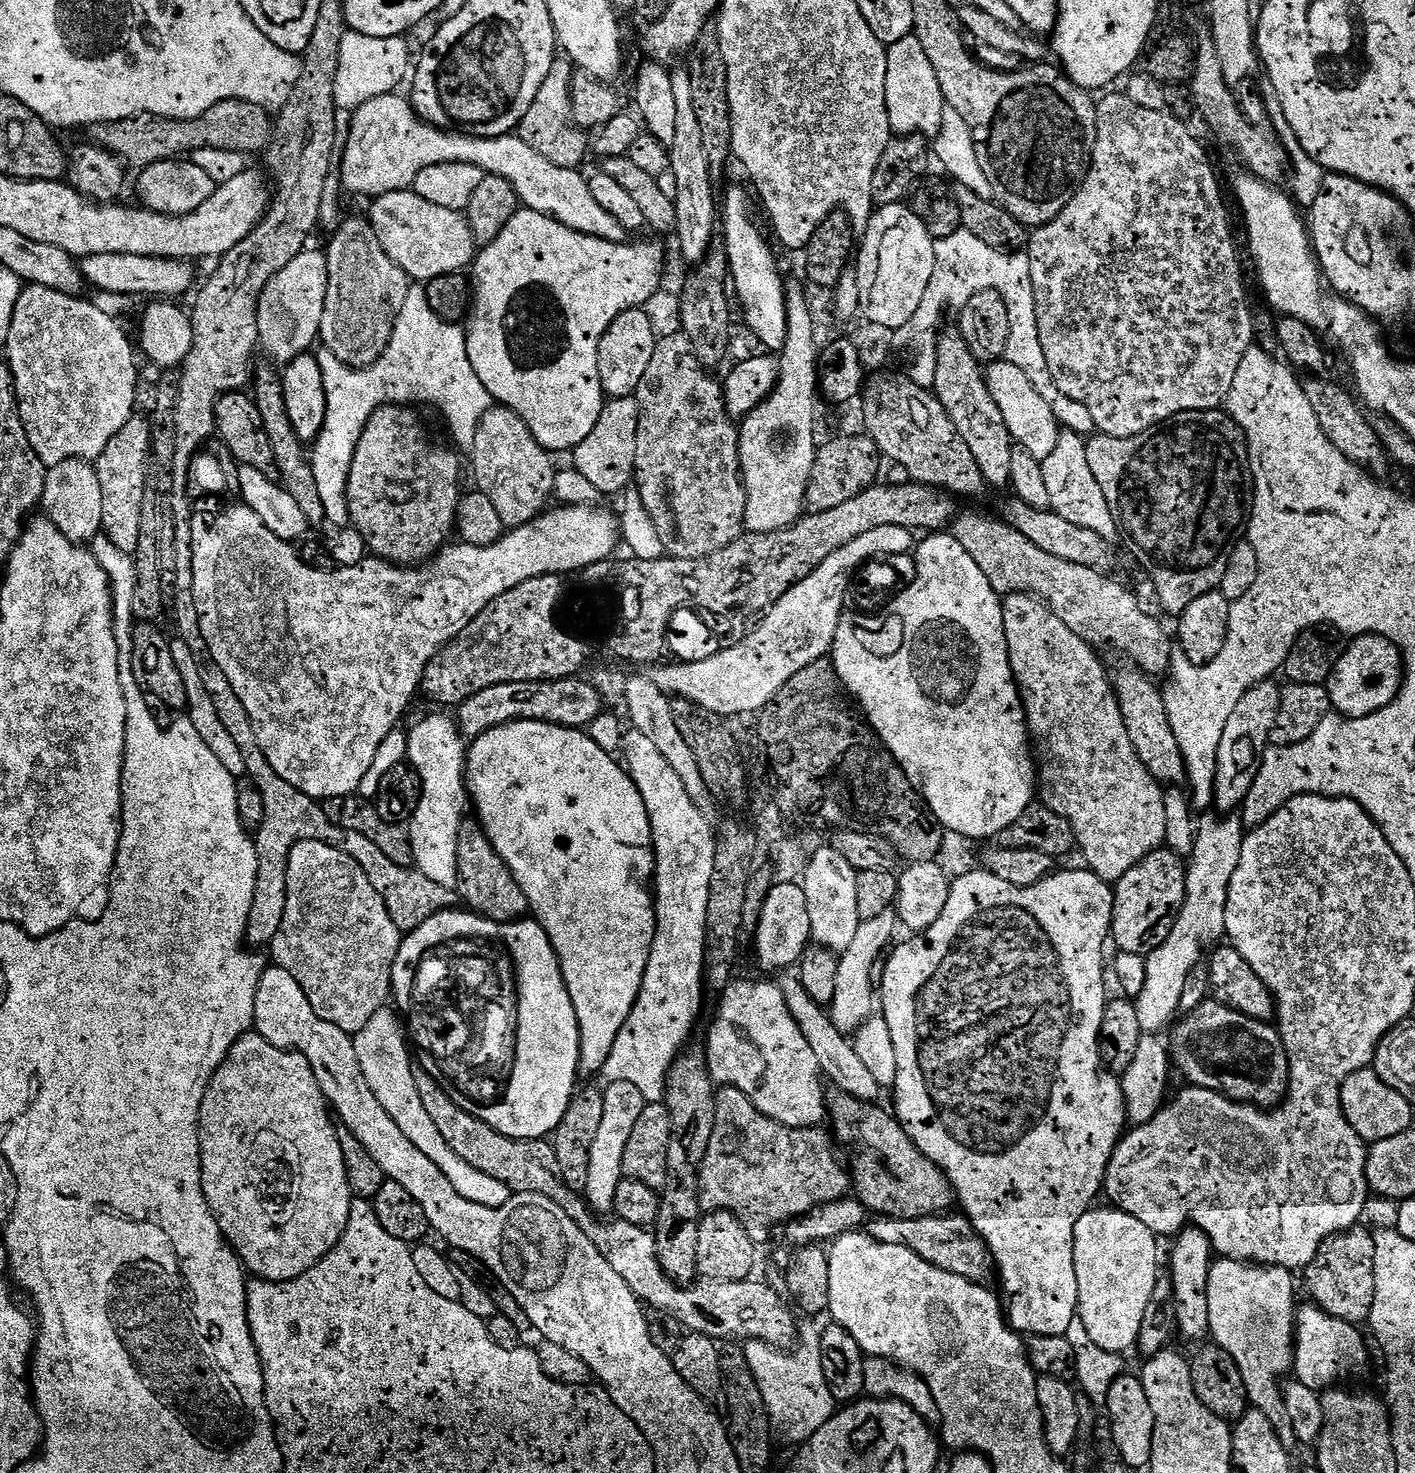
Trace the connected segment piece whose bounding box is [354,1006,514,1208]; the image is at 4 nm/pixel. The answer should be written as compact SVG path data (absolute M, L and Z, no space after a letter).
M391 1007L380 1008L378 1014L374 1014L370 1022L366 1022L363 1030L355 1033L354 1039L358 1062L362 1066L362 1074L366 1074L366 1082L370 1082L370 1090L374 1090L386 1114L390 1114L390 1118L398 1122L402 1134L406 1134L406 1138L410 1138L410 1142L414 1142L414 1146L418 1146L418 1150L422 1150L422 1154L426 1154L426 1158L430 1158L430 1162L434 1162L434 1166L438 1166L442 1174L446 1174L446 1178L454 1182L454 1190L458 1190L462 1198L470 1198L470 1202L478 1202L491 1208L502 1206L508 1201L514 1194L512 1189L494 1178L483 1176L481 1172L474 1170L474 1166L458 1158L458 1154L450 1150L446 1138L442 1138L442 1134L438 1132L438 1126L434 1126L430 1114L426 1114L426 1106L422 1106L420 1097L421 1085L416 1085L417 1069L414 1067L414 1056L410 1051L401 1017Z

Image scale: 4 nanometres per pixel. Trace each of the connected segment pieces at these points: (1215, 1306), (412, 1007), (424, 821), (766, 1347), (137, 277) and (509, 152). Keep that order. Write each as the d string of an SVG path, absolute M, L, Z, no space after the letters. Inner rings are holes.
M1216 1258L1209 1271L1207 1287L1211 1339L1238 1362L1249 1405L1270 1418L1280 1441L1290 1450L1297 1447L1298 1441L1286 1410L1282 1381L1287 1372L1289 1375L1293 1371L1296 1362L1298 1303L1292 1276L1287 1268Z
M460 911L434 914L434 918L422 922L418 930L407 933L401 939L398 958L394 960L392 996L394 1004L396 1000L395 1007L406 1021L411 1043L418 1053L419 1067L424 1069L428 1065L428 1000L412 1000L412 972L416 972L416 960L424 956L424 948L432 948L432 944L440 944L440 940L452 940L455 936L500 936L500 940L512 948L516 986L520 990L524 1015L524 1020L520 1020L520 1064L516 1064L512 1092L508 1092L508 1101L500 1104L500 1108L492 1108L492 1104L480 1104L480 1100L464 1100L464 1092L460 1092L460 1076L452 1076L452 1072L448 1072L448 1085L443 1091L448 1092L458 1106L468 1104L468 1113L486 1122L486 1126L498 1130L498 1134L506 1134L515 1140L551 1137L577 1091L576 1076L580 1072L580 1026L570 990L560 969L558 954L546 930L535 918L499 924L478 912Z
M428 716L418 721L408 732L406 760L419 772L423 788L420 805L406 828L412 839L415 867L426 874L426 878L447 888L456 888L458 842L466 819L464 803L467 805L470 800L466 787L468 748L459 723L448 716Z
M808 1322L799 1329L795 1350L775 1348L761 1340L749 1340L743 1345L746 1362L750 1362L750 1370L758 1382L758 1390L762 1390L762 1398L766 1398L773 1421L779 1431L781 1428L790 1439L799 1442L810 1439L834 1414L832 1389L822 1370L820 1332L810 1324L813 1323Z
M98 254L97 256L85 256L79 261L80 273L85 281L90 282L96 288L104 292L113 292L116 296L152 296L148 298L180 298L183 292L191 293L192 279L196 272L187 260L167 260L157 256L143 256L142 254Z
M400 94L374 98L353 111L350 118L352 118L352 125L348 128L348 141L345 144L343 141L342 144L342 155L338 160L338 176L344 179L344 184L350 191L357 192L360 196L375 198L382 194L411 189L412 184L416 181L416 175L422 170L426 170L426 166L438 166L450 162L477 164L489 176L506 178L514 186L523 207L546 214L550 218L562 222L562 226L587 236L597 236L603 240L617 242L625 239L626 229L622 222L618 222L618 218L614 218L614 214L610 214L602 206L598 206L594 194L590 194L588 180L585 177L580 177L581 173L577 169L554 166L554 162L542 158L542 154L538 154L538 150L530 150L530 146L526 146L526 142L522 142L519 135L467 136L465 132L435 128L433 124L427 124L425 120L420 118L412 106L411 99L404 97L403 100Z

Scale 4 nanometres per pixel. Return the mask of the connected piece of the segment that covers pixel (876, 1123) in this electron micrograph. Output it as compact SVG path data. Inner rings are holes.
M836 1094L836 1097L833 1100L831 1097L830 1100L830 1120L832 1116L833 1128L831 1131L841 1145L844 1143L852 1147L850 1176L854 1181L855 1199L862 1201L869 1213L894 1218L926 1218L947 1213L951 1209L948 1207L954 1204L952 1183L948 1180L948 1175L930 1158L920 1153L910 1134L906 1134L904 1125L889 1109L887 1112L886 1109L879 1108L880 1106L879 1103L859 1100L845 1094Z

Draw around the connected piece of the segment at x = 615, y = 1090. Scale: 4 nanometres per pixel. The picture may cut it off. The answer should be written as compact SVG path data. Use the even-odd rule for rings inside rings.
M630 1082L608 1084L603 1093L602 1127L598 1129L598 1138L594 1138L594 1146L590 1149L590 1178L586 1178L583 1191L592 1210L598 1214L611 1213L616 1207L616 1191L621 1180L625 1179L622 1156L626 1154L626 1142L630 1142L630 1134L646 1103L638 1086Z

